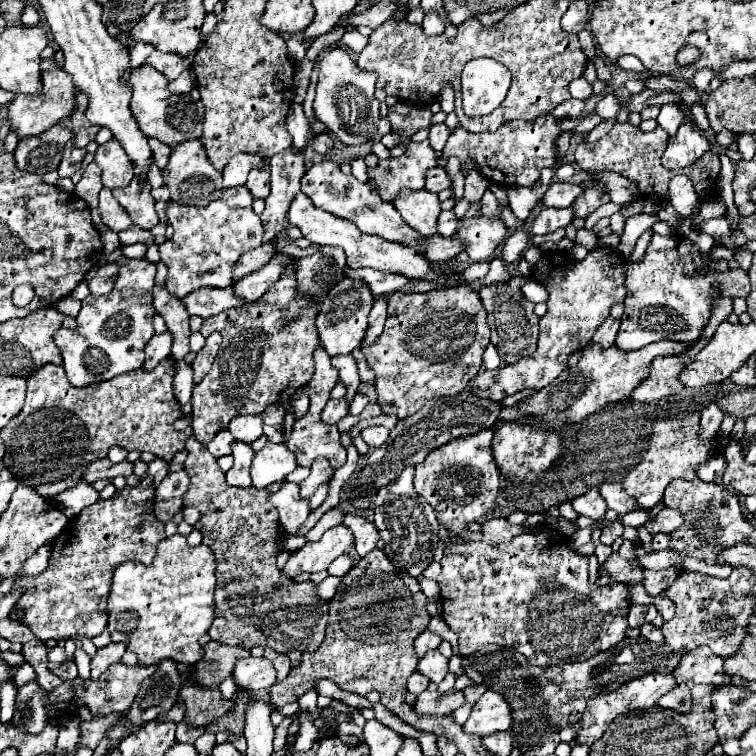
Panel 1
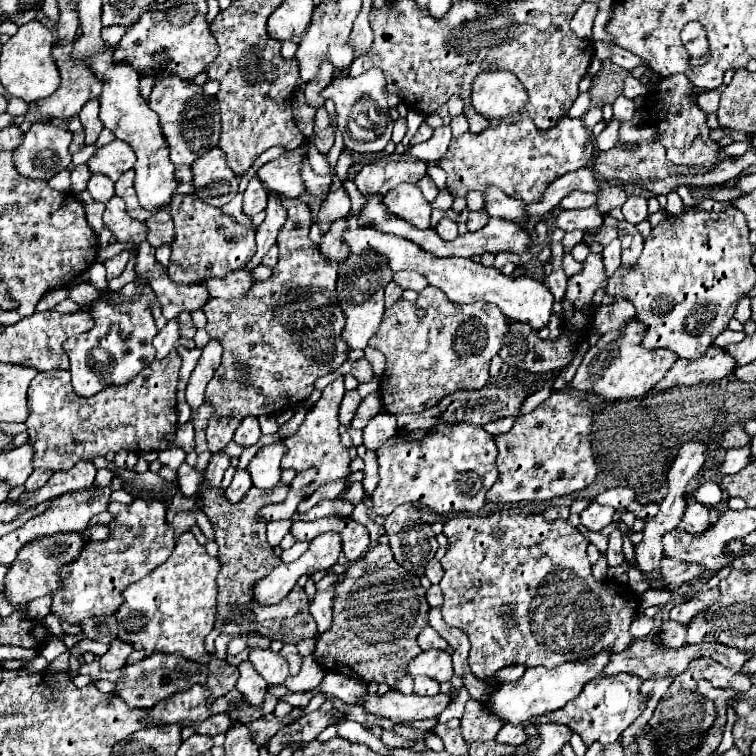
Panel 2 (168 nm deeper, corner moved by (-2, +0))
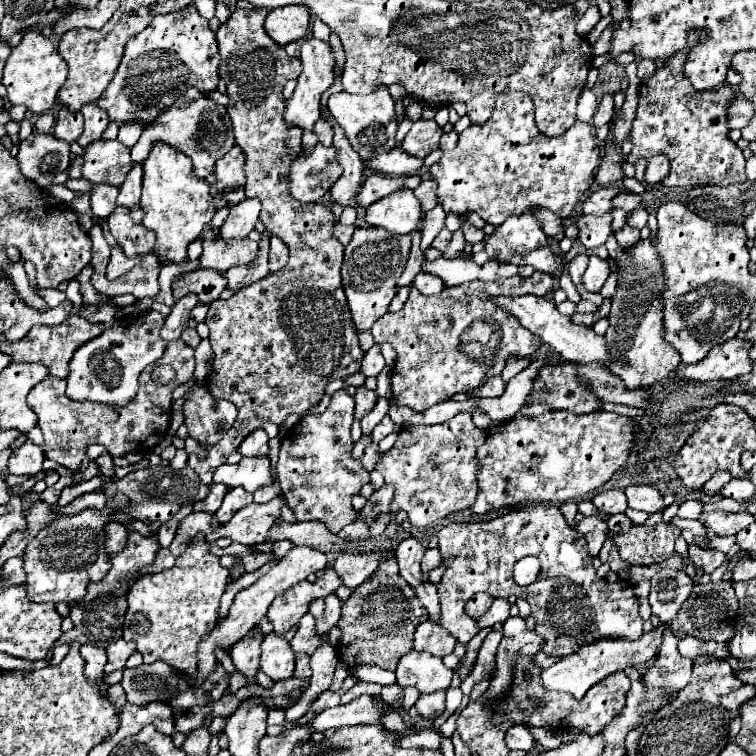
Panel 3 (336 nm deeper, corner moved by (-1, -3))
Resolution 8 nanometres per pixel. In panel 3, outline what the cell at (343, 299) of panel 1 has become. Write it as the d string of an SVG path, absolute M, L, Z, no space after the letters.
M357 227L351 243L345 247L345 259L341 267L343 289L355 321L357 331L367 331L371 325L387 313L391 299L397 293L397 279L401 277L409 259L411 233L397 235L381 227Z

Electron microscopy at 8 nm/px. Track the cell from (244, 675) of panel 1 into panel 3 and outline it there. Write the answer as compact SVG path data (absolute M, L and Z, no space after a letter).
M275 633L265 635L261 645L261 669L273 679L289 679L295 669L295 653L285 637L279 637Z

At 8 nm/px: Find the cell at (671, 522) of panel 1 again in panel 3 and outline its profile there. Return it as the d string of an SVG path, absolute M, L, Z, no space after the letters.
M713 511L703 513L699 517L701 523L711 527L717 535L737 535L741 529L753 523L753 515L749 513L727 513L727 511Z

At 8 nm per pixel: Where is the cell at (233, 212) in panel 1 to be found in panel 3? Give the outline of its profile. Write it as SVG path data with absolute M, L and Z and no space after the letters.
M205 227L203 231L203 255L201 269L217 269L219 273L225 273L229 267L251 263L257 257L257 243L251 239L243 241L231 241L225 243L223 239L211 235L211 227Z

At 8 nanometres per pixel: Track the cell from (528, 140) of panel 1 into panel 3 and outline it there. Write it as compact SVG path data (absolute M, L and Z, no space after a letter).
M509 91L497 97L491 119L483 125L469 125L459 135L457 149L443 153L429 173L437 181L437 197L445 213L463 215L475 211L487 223L499 227L507 217L535 209L549 209L563 219L571 217L589 193L599 155L591 123L575 121L561 137L541 135L533 121L529 95Z

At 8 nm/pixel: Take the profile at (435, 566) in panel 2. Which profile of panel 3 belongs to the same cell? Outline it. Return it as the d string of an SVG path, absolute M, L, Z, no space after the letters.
M427 549L425 551L425 557L423 557L423 561L421 561L421 569L423 569L423 573L427 575L431 569L435 569L437 565L439 565L439 549Z

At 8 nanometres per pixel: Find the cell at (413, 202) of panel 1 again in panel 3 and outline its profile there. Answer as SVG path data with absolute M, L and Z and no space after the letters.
M399 189L365 211L365 223L371 227L383 227L387 231L411 233L419 229L423 211L411 189Z

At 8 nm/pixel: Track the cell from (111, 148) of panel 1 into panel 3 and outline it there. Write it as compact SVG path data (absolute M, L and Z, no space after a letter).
M93 141L85 149L83 155L83 179L91 183L109 183L109 185L121 185L131 171L133 163L129 157L129 149L121 145L119 141Z

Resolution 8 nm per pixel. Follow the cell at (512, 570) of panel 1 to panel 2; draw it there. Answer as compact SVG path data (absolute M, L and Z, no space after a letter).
M528 512L528 514L490 514L490 516L456 516L456 518L448 518L444 522L442 532L448 536L448 550L446 550L446 556L442 558L444 576L440 580L440 588L442 588L442 594L444 594L444 604L442 604L440 610L442 610L444 622L448 626L460 628L468 636L468 640L470 640L468 662L470 662L470 670L476 678L486 680L498 668L504 668L504 666L510 666L510 664L522 664L526 668L532 668L532 666L558 668L566 662L586 662L600 652L610 652L610 654L622 652L632 642L628 626L636 616L638 596L626 584L594 580L594 576L590 572L590 562L588 562L588 556L586 556L588 540L578 532L578 528L570 526L566 520L548 522L540 514L532 514L532 512Z

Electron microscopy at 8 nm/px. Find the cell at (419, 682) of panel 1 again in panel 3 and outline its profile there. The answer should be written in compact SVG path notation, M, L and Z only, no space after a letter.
M439 691L439 693L421 695L421 699L415 703L415 709L425 719L437 719L437 717L441 717L445 713L445 693Z

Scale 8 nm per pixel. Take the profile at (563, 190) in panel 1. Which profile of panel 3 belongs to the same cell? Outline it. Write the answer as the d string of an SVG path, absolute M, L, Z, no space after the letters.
M601 187L597 189L583 205L583 213L589 213L589 215L605 215L609 213L611 209L615 209L615 205L611 203L611 199L619 195L619 189L617 187Z

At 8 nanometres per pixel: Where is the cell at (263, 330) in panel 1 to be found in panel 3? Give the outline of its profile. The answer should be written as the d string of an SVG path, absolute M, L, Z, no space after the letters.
M235 9L231 19L223 23L217 31L217 43L221 53L219 75L227 83L229 95L229 115L233 119L237 145L247 155L245 163L245 195L249 199L261 201L259 221L265 225L267 233L281 237L289 251L289 263L277 271L261 279L261 283L253 283L237 293L231 299L217 299L209 307L209 315L205 319L209 327L209 343L215 353L215 361L211 373L207 377L207 387L213 399L227 399L237 405L239 415L229 431L223 433L221 441L215 445L207 445L207 457L198 459L194 454L188 457L189 467L197 471L203 483L211 485L213 473L219 465L227 463L227 457L237 451L241 441L255 429L261 429L265 421L281 425L287 415L297 413L305 415L309 409L319 405L325 395L327 383L333 379L345 379L359 371L363 349L359 347L357 329L351 319L351 311L347 305L347 297L341 285L341 263L343 263L343 245L333 239L333 213L323 203L301 203L289 195L289 165L295 159L295 153L301 151L301 131L293 127L285 127L283 111L285 97L283 87L289 79L297 79L303 71L299 57L289 57L285 49L265 33L263 21L269 11L265 9Z

